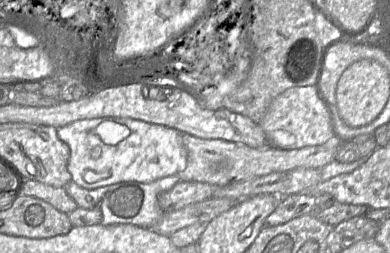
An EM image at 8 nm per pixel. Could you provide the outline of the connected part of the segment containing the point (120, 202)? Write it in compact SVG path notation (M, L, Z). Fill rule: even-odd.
M171 175L149 183L126 181L90 190L78 186L71 180L64 186L64 189L79 208L98 208L102 214L100 224L104 226L132 224L153 229L164 214L158 206L159 195L169 191L179 181L178 175Z

